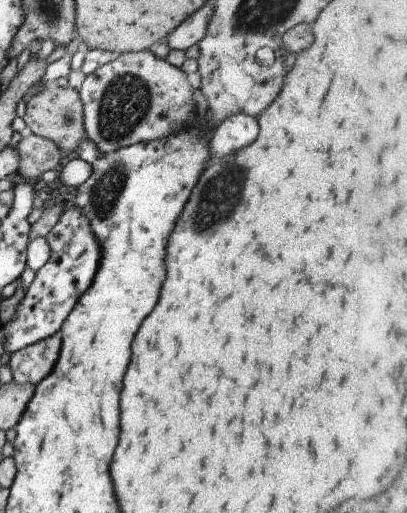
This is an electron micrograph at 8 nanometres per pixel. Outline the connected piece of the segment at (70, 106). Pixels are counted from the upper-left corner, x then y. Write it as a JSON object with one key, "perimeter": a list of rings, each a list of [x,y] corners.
{"perimeter":[[[64,83],[53,85],[35,92],[25,103],[25,111],[22,116],[25,125],[33,134],[50,139],[59,149],[62,155],[70,157],[76,150],[80,139],[86,137],[83,127],[82,103],[78,91]]]}

